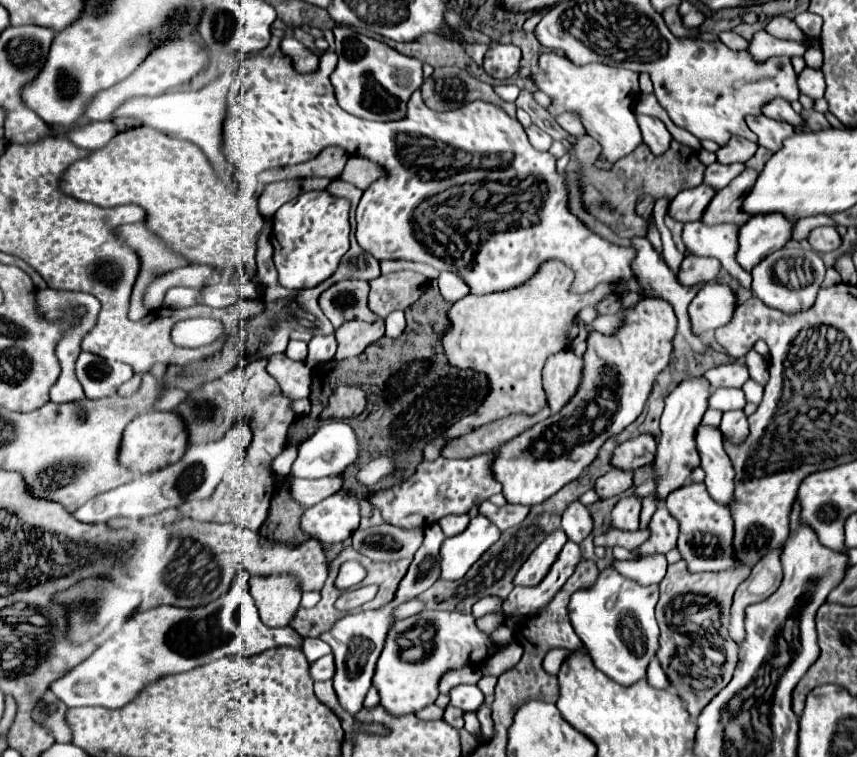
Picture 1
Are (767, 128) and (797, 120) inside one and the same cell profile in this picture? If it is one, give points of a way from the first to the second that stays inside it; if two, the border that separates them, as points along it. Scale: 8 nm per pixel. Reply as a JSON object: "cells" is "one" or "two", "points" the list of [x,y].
{"cells":"two","points":[[762,114],[764,114],[764,116],[770,117],[771,119],[786,121],[787,123],[793,125],[793,127],[795,128]]}

